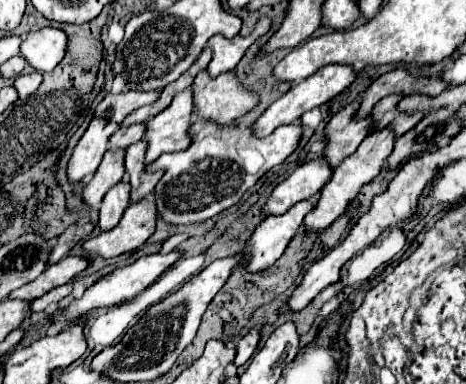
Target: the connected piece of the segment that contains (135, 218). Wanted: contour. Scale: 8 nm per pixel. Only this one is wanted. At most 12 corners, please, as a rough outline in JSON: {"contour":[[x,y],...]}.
{"contour":[[152,199],[132,203],[114,229],[82,251],[104,259],[140,247],[154,233]]}

